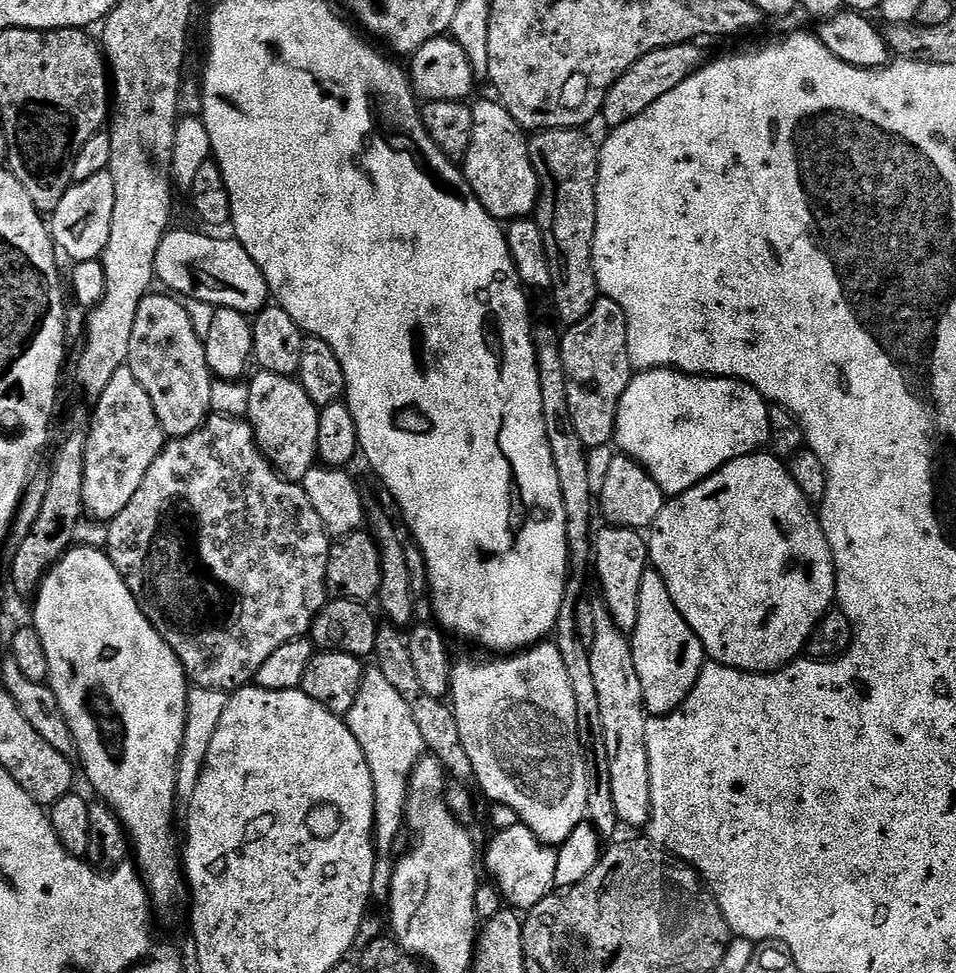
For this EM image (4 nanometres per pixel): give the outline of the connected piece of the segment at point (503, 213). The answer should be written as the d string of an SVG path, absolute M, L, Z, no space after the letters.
M499 99L480 100L471 105L474 114L474 130L470 134L470 146L462 161L464 180L478 198L478 202L495 220L511 222L531 217L540 197L538 174L530 162L528 136L525 129L510 118Z

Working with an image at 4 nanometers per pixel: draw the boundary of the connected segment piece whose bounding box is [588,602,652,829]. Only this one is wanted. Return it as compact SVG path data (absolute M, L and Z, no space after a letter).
M603 602L592 604L596 625L594 626L594 646L588 648L590 670L598 689L598 703L602 709L602 730L606 733L606 758L610 762L610 783L614 793L614 810L617 821L628 828L643 829L648 822L650 806L650 758L646 754L646 726L649 717L644 707L642 682L638 682L638 670L634 667L631 639L610 618L610 610Z

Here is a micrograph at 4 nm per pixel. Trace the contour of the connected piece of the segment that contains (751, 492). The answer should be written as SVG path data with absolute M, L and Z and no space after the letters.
M761 450L753 452L751 456L731 460L706 477L701 484L695 484L680 496L671 497L665 503L662 514L658 514L647 541L651 567L662 578L662 582L666 582L666 590L670 590L674 606L678 606L678 614L686 618L690 630L694 630L694 634L702 642L705 653L715 663L725 664L727 668L737 668L739 672L777 672L786 667L807 649L814 626L836 604L836 563L832 557L830 542L820 525L817 509L809 504L802 490L798 490L798 482L790 478L787 463L781 457L773 456L771 451Z

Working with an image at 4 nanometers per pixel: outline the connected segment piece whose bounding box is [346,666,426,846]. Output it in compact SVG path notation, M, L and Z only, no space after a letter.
M375 666L365 667L358 698L354 698L354 706L350 706L346 723L354 734L354 738L358 738L358 746L362 746L362 754L366 754L366 766L370 766L370 778L374 778L375 843L380 846L392 844L396 840L396 835L402 832L406 824L404 811L408 801L408 780L412 777L414 766L426 752L422 733L414 723L406 701L398 695L398 690L394 690L394 686L390 686L390 681L382 675L382 670L378 670Z

